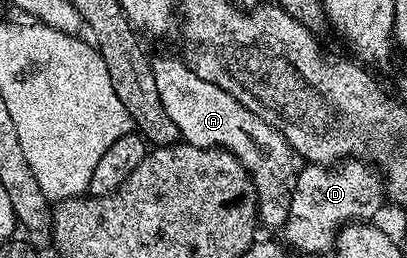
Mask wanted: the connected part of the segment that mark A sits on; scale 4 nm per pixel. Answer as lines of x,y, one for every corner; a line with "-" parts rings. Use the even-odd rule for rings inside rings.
184,58
152,60
153,76
155,77
155,89
159,89
159,101
163,101
163,109
171,121
175,121
178,136
184,142
196,147
224,147
232,152
243,166
249,170
249,176
257,190
257,218
262,224
281,229
291,209
292,191
295,189
297,174
303,166
303,160
297,150
292,147
281,131
280,126
273,127
268,118
262,117
258,112
243,106
231,93
224,91
219,85
215,85
212,79
199,77

